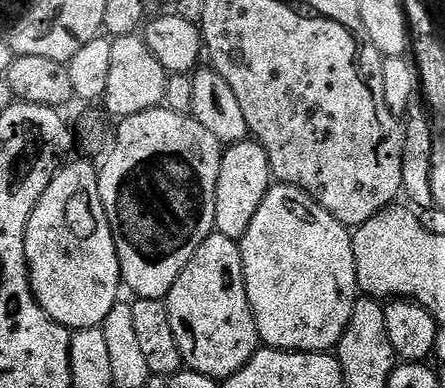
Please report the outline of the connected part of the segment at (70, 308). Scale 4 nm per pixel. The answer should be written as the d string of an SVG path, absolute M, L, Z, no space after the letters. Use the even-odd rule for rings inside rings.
M70 161L55 174L27 224L27 270L31 276L35 302L43 308L45 315L49 315L49 319L72 331L98 329L104 324L102 321L114 311L115 300L121 290L117 247L113 243L113 231L109 227L105 207L101 203L99 169L87 161Z

